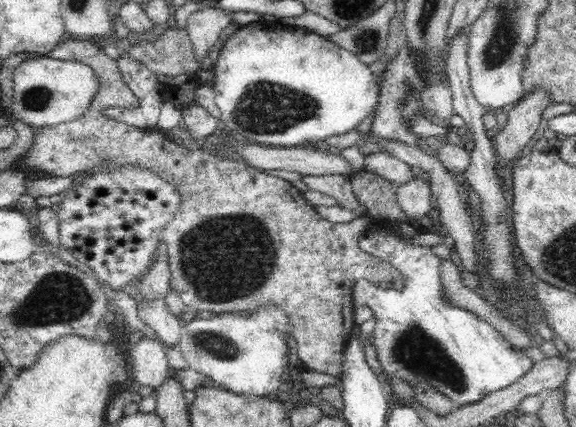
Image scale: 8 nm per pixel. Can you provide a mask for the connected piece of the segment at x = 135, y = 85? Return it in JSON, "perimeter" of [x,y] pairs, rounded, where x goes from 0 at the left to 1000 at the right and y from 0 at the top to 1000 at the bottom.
{"perimeter":[[[220,117],[212,129],[207,129],[200,143],[203,159],[207,159],[207,171],[210,171],[210,183],[214,183],[214,190],[224,201],[231,220],[234,220],[234,227],[238,227],[241,251],[234,255],[203,248],[182,253],[179,260],[182,274],[200,279],[203,286],[222,286],[222,290],[229,295],[264,300],[269,297],[274,286],[283,244],[297,244],[297,248],[304,248],[304,253],[314,253],[314,260],[332,244],[335,244],[335,248],[345,244],[345,227],[339,220],[349,204],[349,192],[340,169],[314,171],[314,176],[304,178],[285,178],[266,171],[253,152],[234,143],[234,138],[222,126]]]}

